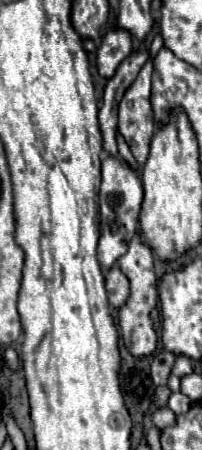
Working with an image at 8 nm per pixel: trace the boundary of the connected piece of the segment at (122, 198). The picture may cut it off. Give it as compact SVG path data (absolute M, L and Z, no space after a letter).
M106 157L102 161L102 187L100 187L100 243L98 243L98 263L106 273L128 249L130 239L138 227L138 215L142 205L142 185L136 175L124 161Z

